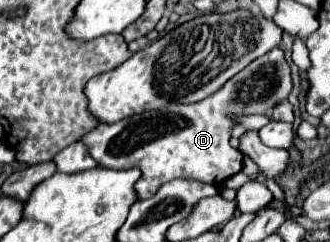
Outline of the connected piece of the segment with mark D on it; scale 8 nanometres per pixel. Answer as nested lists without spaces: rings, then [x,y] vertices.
[[[279,47],[271,49],[263,57],[251,61],[243,71],[239,71],[235,77],[231,77],[217,93],[211,97],[197,101],[197,103],[187,103],[187,105],[169,105],[165,109],[157,109],[151,113],[141,113],[127,117],[123,121],[111,123],[111,125],[99,125],[85,133],[79,141],[87,147],[89,155],[97,161],[99,167],[105,169],[129,169],[137,167],[141,169],[141,179],[135,183],[137,199],[149,199],[157,193],[157,189],[173,179],[195,179],[211,185],[221,185],[225,179],[231,175],[239,173],[243,167],[243,153],[235,147],[231,147],[231,127],[233,121],[227,117],[227,113],[255,113],[255,115],[265,115],[271,113],[271,109],[279,103],[285,101],[291,91],[291,75],[289,75],[289,65],[283,57],[283,51]]]

